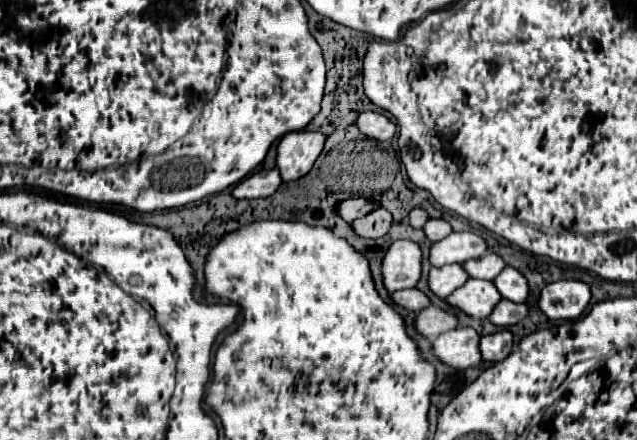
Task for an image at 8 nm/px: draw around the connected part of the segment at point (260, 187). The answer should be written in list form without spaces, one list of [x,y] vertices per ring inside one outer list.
[[[267,170],[267,172],[255,172],[251,176],[247,176],[245,180],[241,180],[235,188],[233,188],[233,196],[239,200],[251,200],[251,198],[267,198],[271,196],[281,184],[281,176],[279,170]]]

